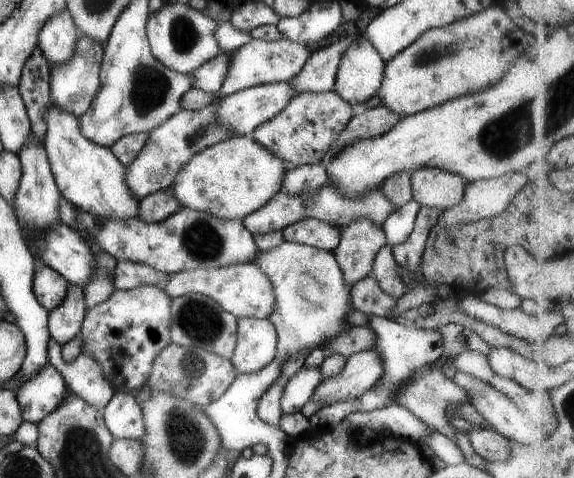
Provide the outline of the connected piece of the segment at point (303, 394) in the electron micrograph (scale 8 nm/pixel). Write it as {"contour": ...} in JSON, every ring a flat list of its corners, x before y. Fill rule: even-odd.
{"contour":[[305,365,289,379,281,397,281,409,285,415,301,411,309,401,317,385,321,383,321,365,307,368]]}

